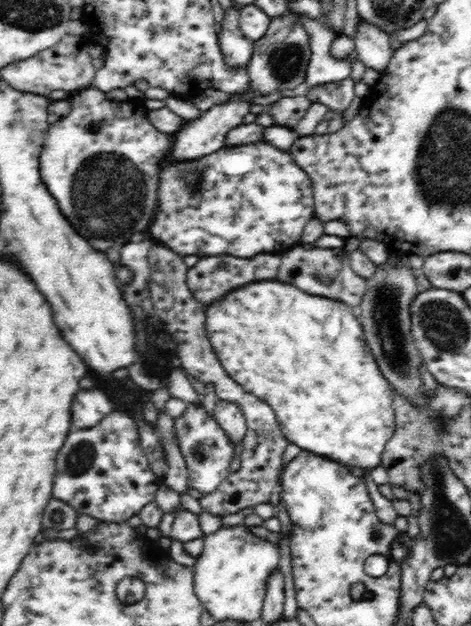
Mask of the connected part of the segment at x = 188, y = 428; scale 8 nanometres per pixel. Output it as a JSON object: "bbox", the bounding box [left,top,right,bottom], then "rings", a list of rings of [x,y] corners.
{"bbox":[174,404,235,495],"rings":[[[187,404],[186,412],[174,420],[174,435],[178,441],[180,453],[186,461],[192,493],[205,495],[214,492],[231,473],[230,461],[234,458],[235,444],[227,437],[218,421],[208,415],[203,406],[195,406],[194,404]]]}

